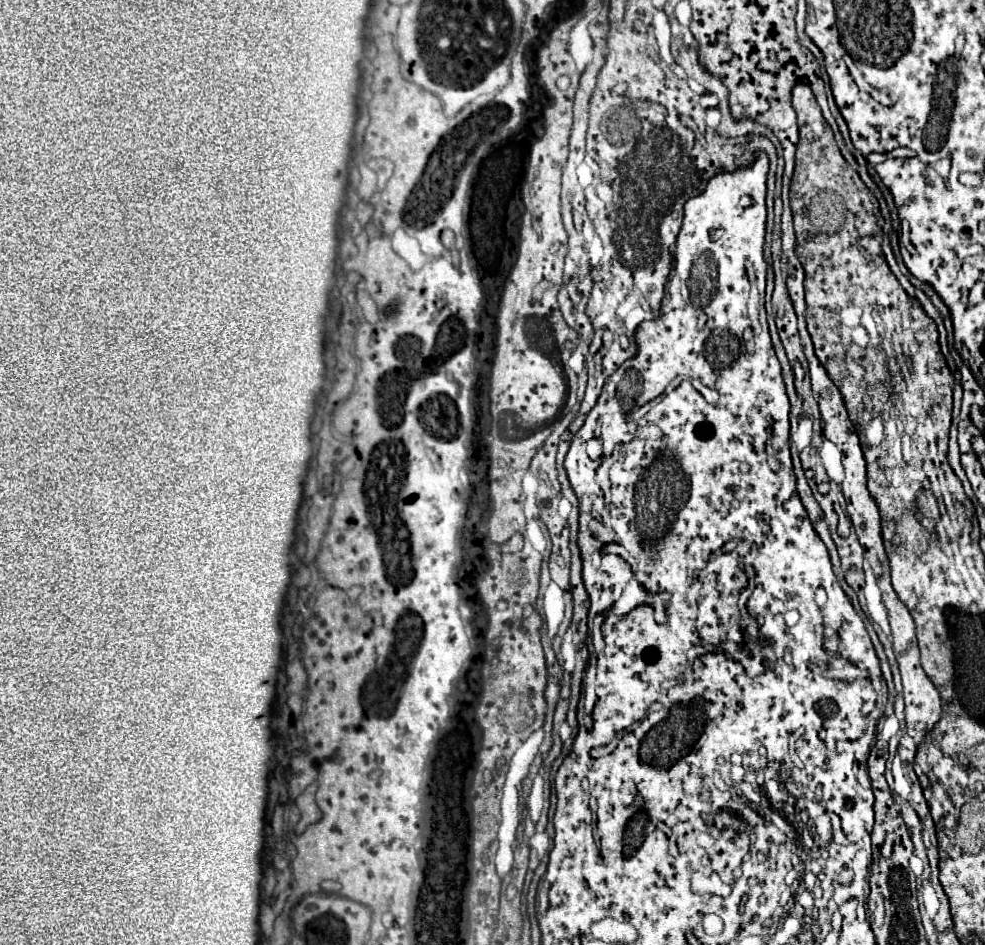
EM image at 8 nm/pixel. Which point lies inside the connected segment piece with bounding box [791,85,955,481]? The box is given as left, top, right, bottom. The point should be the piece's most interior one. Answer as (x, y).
(880, 348)

